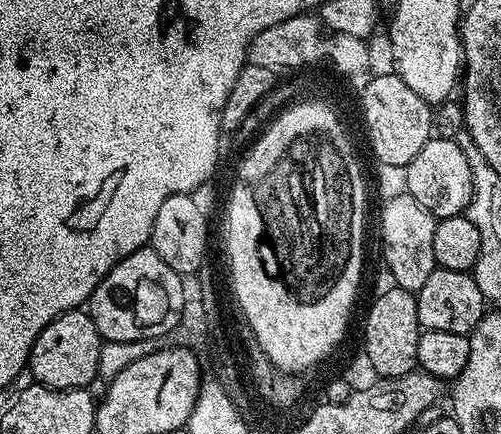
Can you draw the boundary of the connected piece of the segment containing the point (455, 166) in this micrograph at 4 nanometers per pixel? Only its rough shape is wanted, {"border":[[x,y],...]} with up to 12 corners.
{"border":[[437,135],[402,170],[407,195],[437,220],[474,194],[455,138]]}

